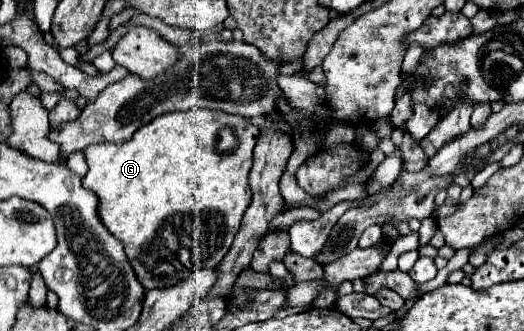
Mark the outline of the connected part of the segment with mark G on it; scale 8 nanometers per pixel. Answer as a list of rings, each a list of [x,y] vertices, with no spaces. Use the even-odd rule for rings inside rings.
[[[183,110],[153,118],[125,144],[87,146],[89,172],[83,186],[99,196],[99,216],[125,246],[125,254],[145,290],[167,288],[203,266],[217,266],[229,252],[241,218],[251,204],[249,170],[259,128],[251,120],[227,112]]]

